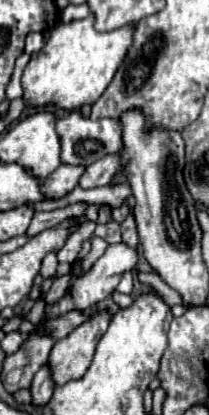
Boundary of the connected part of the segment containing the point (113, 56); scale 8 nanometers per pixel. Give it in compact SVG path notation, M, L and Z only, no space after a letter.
M94 17L60 23L50 31L50 39L42 47L42 51L30 59L22 75L24 101L32 107L56 105L66 111L76 111L82 105L92 105L112 81L120 61L124 61L124 53L128 53L128 45L132 43L134 27L126 25L124 29L116 29L110 33L98 33L94 29Z

